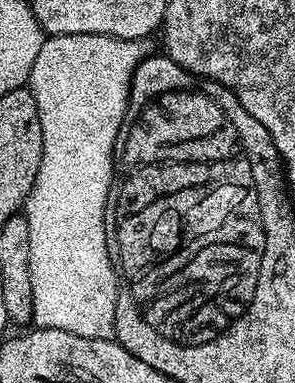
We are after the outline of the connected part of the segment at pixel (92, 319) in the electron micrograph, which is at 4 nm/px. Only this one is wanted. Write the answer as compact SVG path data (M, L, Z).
M105 34L47 36L33 61L29 87L37 102L43 135L37 178L25 205L29 222L29 270L33 282L35 328L69 330L98 340L114 337L119 282L112 253L107 247L103 219L115 176L119 131L127 113L127 100L131 97L131 79L137 66L152 51L151 42L147 38L126 40Z

